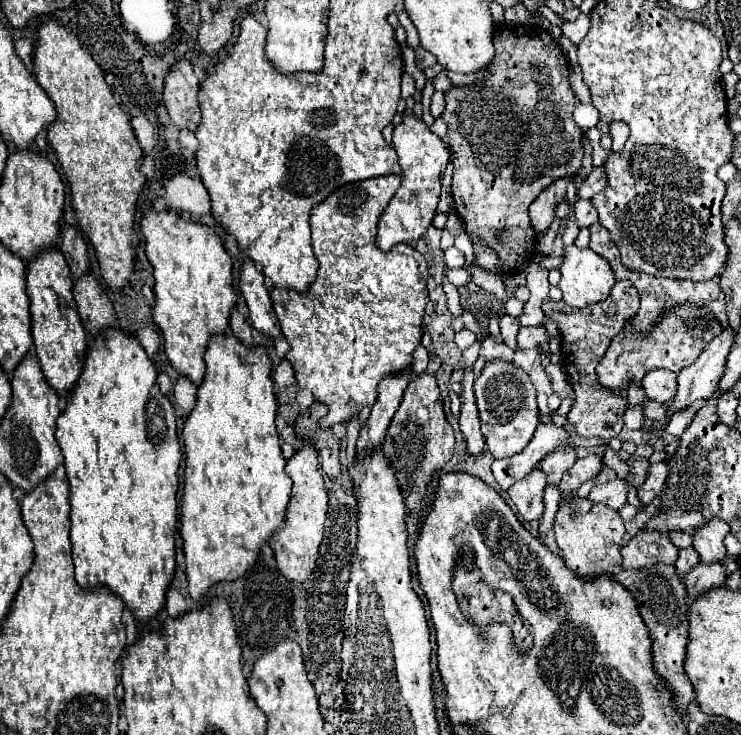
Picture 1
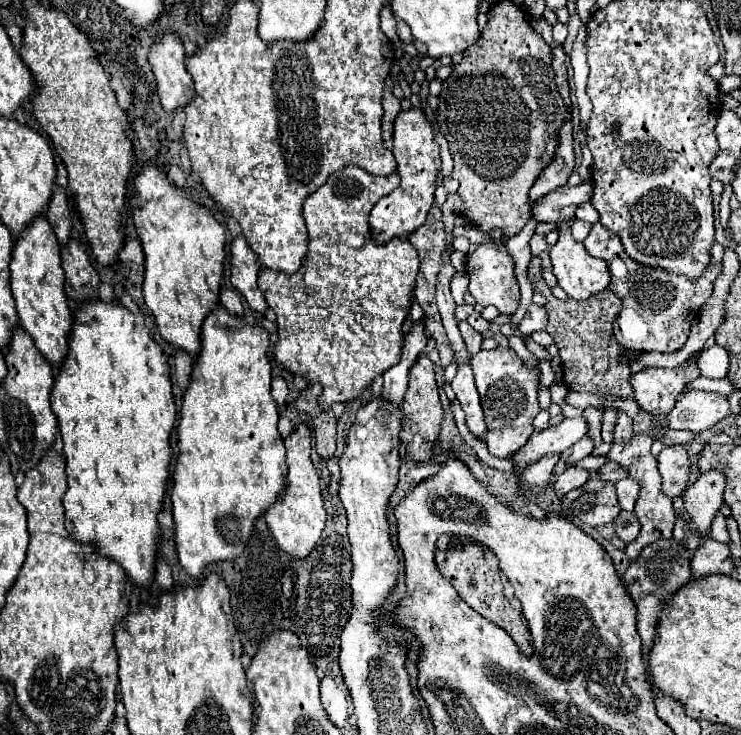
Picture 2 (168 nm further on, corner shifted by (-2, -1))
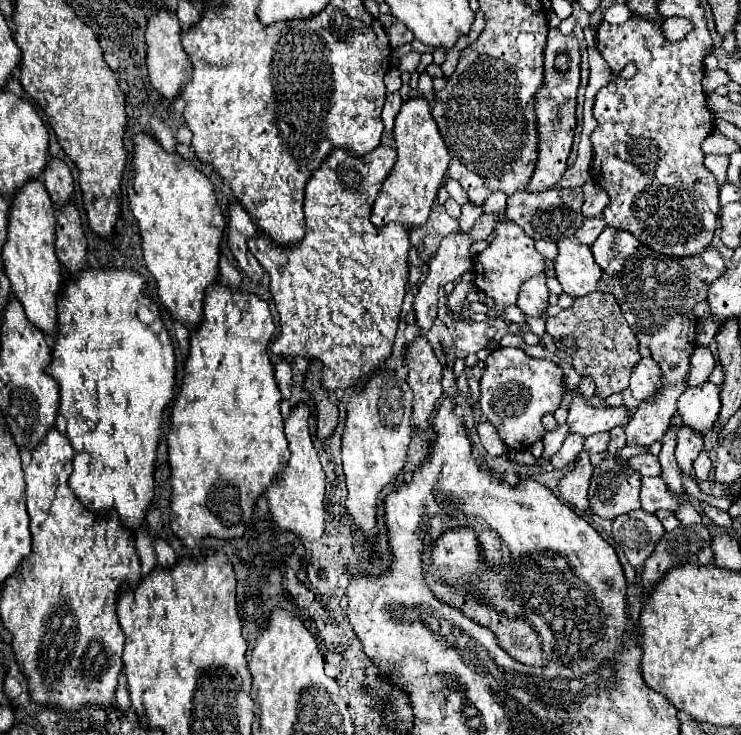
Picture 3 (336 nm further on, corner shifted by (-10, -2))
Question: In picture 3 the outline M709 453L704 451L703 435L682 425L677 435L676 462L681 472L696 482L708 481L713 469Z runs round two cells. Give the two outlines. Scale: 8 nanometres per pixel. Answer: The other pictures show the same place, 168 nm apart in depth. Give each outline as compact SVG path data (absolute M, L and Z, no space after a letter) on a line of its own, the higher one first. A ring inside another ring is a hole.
M682 425L677 435L677 445L675 450L676 462L681 472L700 482L694 473L694 460L698 458L700 451L704 449L703 435L698 431L691 430L686 425Z
M703 449L698 455L698 458L694 460L695 462L692 466L694 468L694 473L699 480L708 481L710 470L713 469L712 462L709 458L710 454Z

